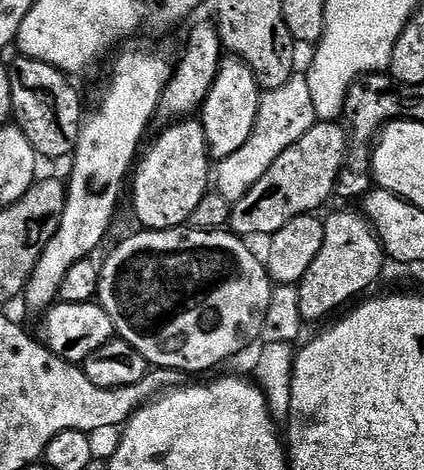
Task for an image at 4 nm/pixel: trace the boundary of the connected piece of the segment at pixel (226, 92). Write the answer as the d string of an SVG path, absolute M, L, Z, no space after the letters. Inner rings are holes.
M221 58L220 72L202 108L208 153L213 160L221 161L230 157L250 139L251 131L255 127L255 118L258 117L261 94L262 89L254 73L241 59Z

